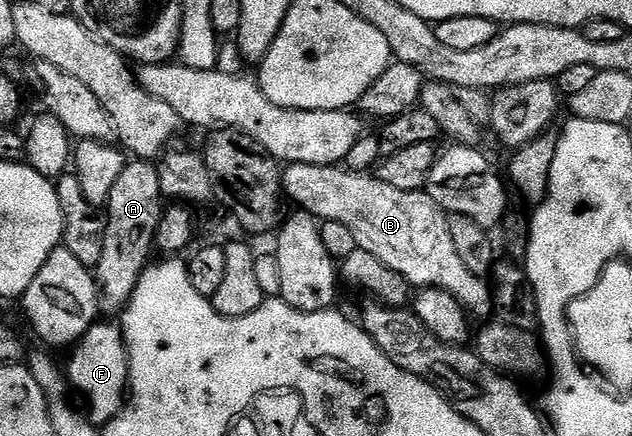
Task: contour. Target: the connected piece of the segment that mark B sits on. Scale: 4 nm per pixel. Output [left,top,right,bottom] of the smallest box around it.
[282,163,492,316]

